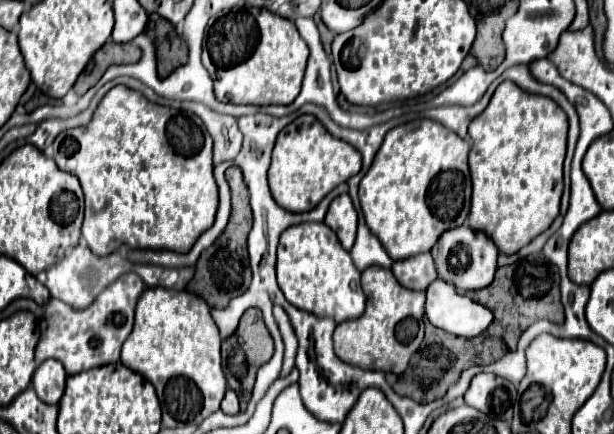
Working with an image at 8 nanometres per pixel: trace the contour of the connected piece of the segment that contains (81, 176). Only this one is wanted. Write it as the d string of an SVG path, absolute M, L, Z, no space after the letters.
M125 85L113 87L103 97L87 127L67 129L57 135L53 159L61 171L75 175L81 183L85 195L83 237L89 249L99 257L105 257L123 245L131 249L169 249L187 253L199 235L215 221L217 187L213 179L213 139L203 127L203 121L197 117L195 139L195 113L161 107Z

